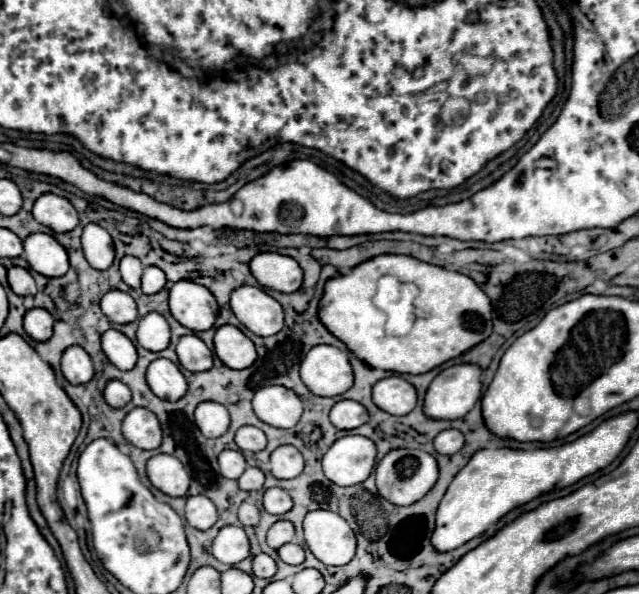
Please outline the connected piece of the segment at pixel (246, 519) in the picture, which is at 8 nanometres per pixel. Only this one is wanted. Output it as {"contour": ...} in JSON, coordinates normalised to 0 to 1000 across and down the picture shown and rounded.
{"contour":[[[383,843],[377,854],[374,854],[374,877],[380,884],[402,884],[405,880],[405,857],[399,854],[399,847],[393,843]]]}

